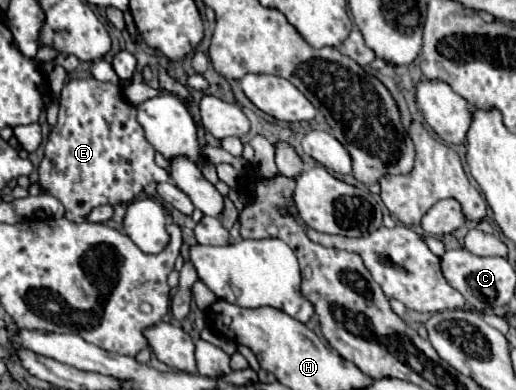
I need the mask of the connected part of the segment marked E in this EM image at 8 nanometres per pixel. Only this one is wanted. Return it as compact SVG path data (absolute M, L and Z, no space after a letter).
M95 78L69 80L61 92L59 120L51 128L45 156L39 164L39 186L45 194L55 196L65 206L65 218L71 222L83 222L87 214L101 204L129 204L133 202L147 184L167 180L169 174L157 168L153 146L145 140L143 128L137 122L137 110L125 100L119 86L111 82L99 82Z

